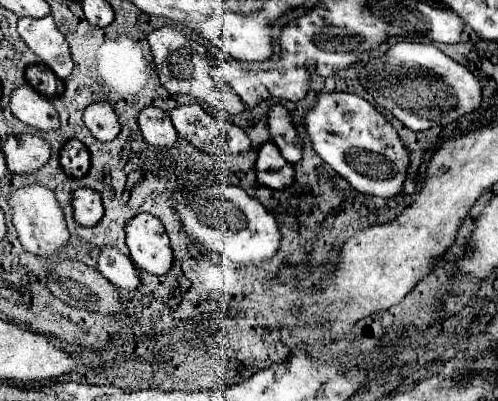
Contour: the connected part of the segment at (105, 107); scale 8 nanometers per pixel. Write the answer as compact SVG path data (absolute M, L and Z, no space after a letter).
M96 102L96 104L90 104L86 110L84 110L84 124L86 128L90 130L90 134L96 138L96 140L102 140L102 142L110 142L118 136L120 132L120 124L118 124L118 118L114 114L114 108L108 104L108 102Z

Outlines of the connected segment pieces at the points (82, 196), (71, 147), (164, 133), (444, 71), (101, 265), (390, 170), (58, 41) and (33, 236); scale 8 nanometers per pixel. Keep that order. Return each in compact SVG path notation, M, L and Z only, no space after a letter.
M78 188L72 192L72 210L80 226L94 226L104 216L100 194L92 188Z
M68 140L60 150L60 164L66 176L70 178L84 178L90 166L90 154L86 146L78 140Z
M148 106L138 116L138 126L144 140L152 146L174 146L178 140L176 128L172 126L170 116L154 106Z
M396 42L384 54L362 62L362 74L358 82L378 106L388 110L414 132L450 124L476 110L482 100L480 82L468 74L462 64L442 54L434 44Z
M104 246L98 256L98 270L104 278L108 278L116 288L134 290L140 284L138 272L128 256L112 246Z
M350 92L320 94L314 108L310 108L304 114L304 126L306 126L306 132L310 136L310 142L316 154L326 164L330 164L342 178L346 178L352 184L352 188L356 188L358 192L372 194L372 196L380 196L380 198L392 198L400 192L400 186L408 170L408 150L398 138L396 130L390 126L390 122L370 102Z
M52 16L44 18L20 18L18 34L22 40L28 40L28 48L40 56L40 60L58 74L58 78L66 80L72 74L74 62L68 50L68 42L62 32L56 28Z
M28 184L24 188L18 188L10 194L8 206L12 208L12 222L14 222L14 228L18 230L18 238L28 252L38 256L52 256L68 242L70 234L66 230L64 214L50 188L40 184Z

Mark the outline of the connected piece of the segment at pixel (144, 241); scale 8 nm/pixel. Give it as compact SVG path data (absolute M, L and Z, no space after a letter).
M146 212L126 224L126 246L134 264L150 274L164 274L172 266L172 250L162 222Z

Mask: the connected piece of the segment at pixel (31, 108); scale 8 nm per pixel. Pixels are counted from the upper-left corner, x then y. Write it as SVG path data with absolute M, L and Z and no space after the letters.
M22 84L12 92L10 110L18 120L32 128L40 130L58 128L58 112L54 110L52 102L46 96L34 92L30 84Z

